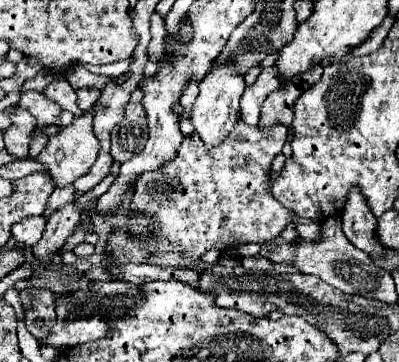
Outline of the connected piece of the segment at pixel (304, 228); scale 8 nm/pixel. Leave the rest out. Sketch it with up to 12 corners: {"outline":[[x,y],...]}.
{"outline":[[250,127],[136,181],[154,239],[196,265],[300,219],[268,191],[288,129]]}

